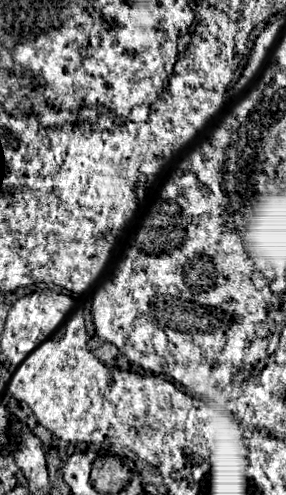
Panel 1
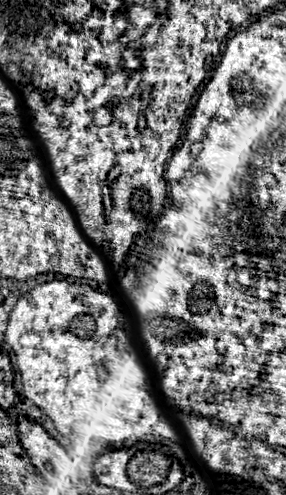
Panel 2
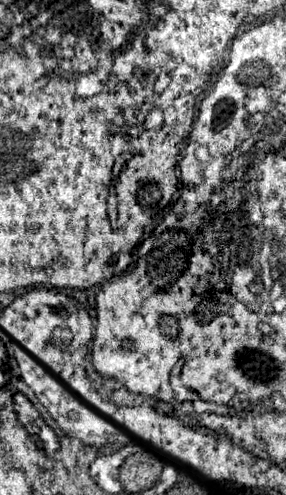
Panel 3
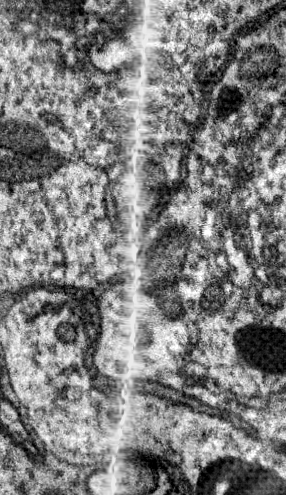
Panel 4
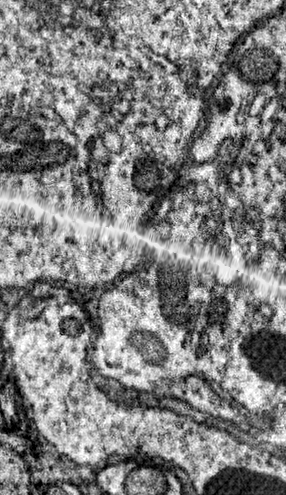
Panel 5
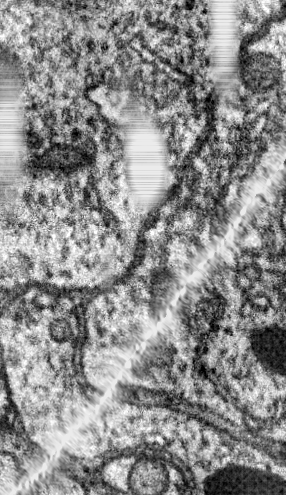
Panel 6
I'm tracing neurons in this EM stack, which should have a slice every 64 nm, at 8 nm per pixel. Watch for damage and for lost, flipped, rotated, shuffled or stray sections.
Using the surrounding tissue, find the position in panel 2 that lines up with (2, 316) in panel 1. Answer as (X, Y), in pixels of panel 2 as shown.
(7, 310)

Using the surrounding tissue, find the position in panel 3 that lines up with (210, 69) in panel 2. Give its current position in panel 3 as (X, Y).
(218, 61)

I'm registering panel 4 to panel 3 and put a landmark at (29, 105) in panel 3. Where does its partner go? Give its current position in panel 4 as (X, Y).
(34, 104)

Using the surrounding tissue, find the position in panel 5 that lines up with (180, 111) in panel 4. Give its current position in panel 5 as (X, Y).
(174, 116)

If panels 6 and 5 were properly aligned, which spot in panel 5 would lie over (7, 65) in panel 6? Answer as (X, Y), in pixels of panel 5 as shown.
(5, 59)

